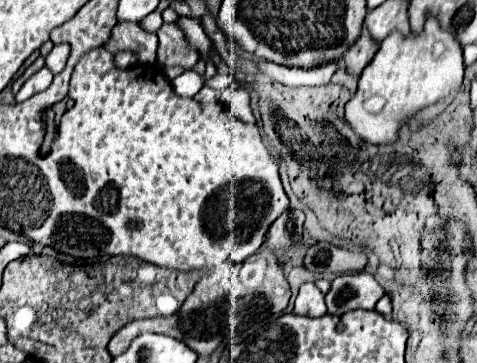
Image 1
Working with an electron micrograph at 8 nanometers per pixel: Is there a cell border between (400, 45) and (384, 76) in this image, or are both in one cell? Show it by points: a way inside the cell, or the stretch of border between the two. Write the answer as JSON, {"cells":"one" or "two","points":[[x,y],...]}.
{"cells":"one","points":[[387,59]]}

